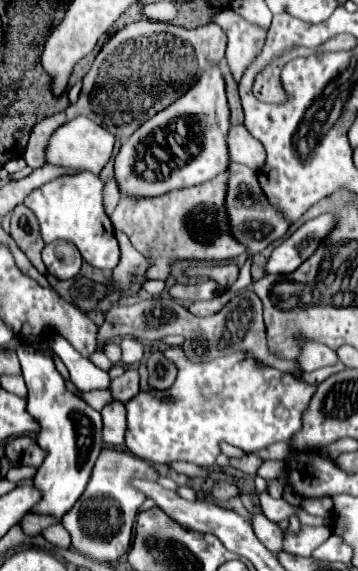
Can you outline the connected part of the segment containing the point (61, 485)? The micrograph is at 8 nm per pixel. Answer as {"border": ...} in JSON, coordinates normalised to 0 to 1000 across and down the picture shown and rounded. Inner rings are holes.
{"border":[[[78,602],[45,613],[61,658],[78,676],[78,725],[112,743],[101,774],[112,774],[128,802],[95,834],[95,851],[117,862],[117,876],[89,890],[101,900],[145,900],[173,907],[229,869],[251,841],[257,820],[285,792],[285,732],[235,701],[184,683],[179,662],[151,644],[140,623],[112,620]]]}

